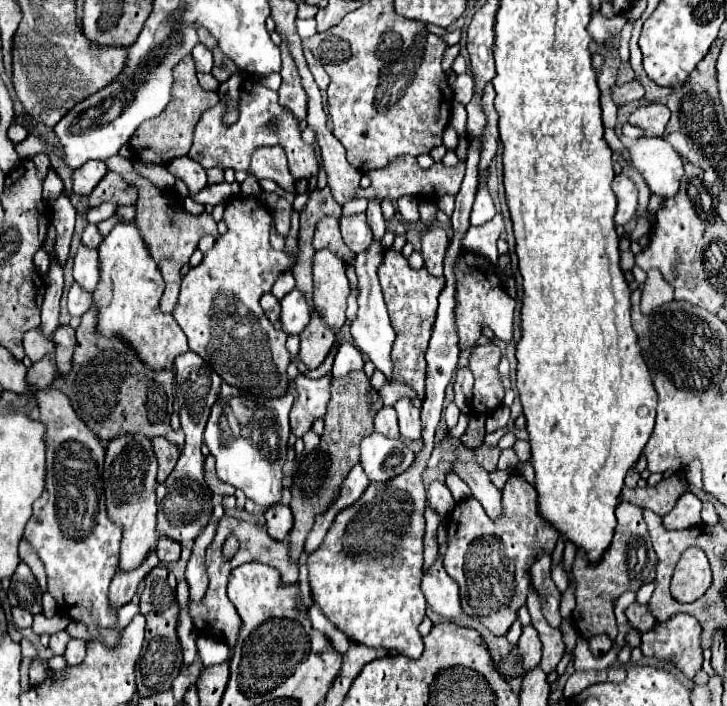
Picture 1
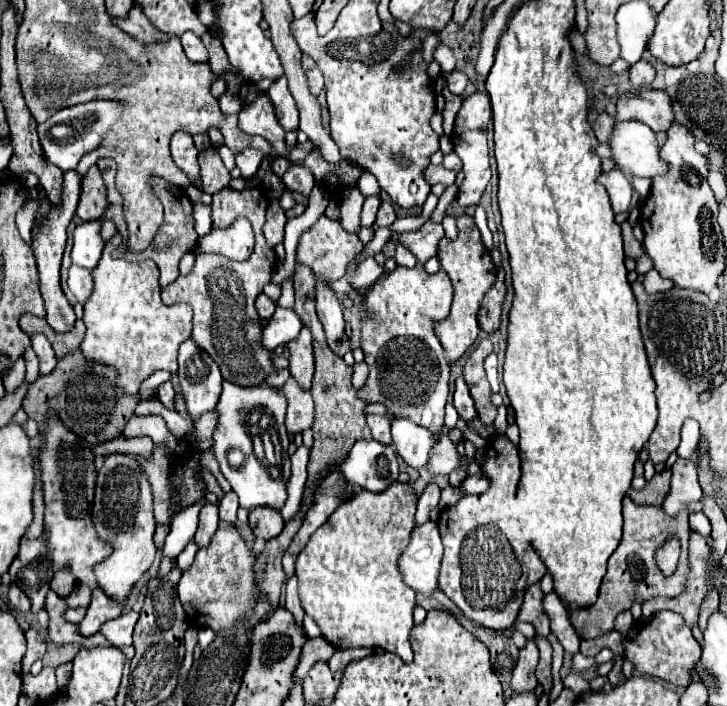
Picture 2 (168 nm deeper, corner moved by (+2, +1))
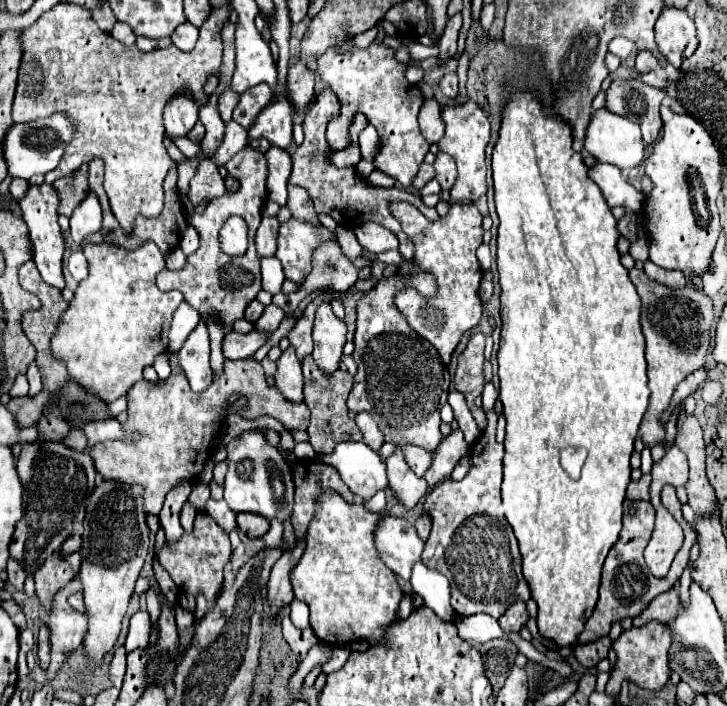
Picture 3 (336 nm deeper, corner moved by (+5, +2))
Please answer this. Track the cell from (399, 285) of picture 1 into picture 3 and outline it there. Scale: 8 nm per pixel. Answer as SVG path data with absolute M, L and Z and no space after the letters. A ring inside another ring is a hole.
M416 272L412 276L394 274L382 278L374 290L358 300L356 348L352 354L358 364L358 374L354 376L354 386L348 396L348 408L352 412L372 414L386 442L416 444L434 452L442 440L440 408L448 398L450 374L444 362L440 362L436 348L408 326L406 318L394 304L394 296L408 286L424 298L436 296L436 278L428 272Z

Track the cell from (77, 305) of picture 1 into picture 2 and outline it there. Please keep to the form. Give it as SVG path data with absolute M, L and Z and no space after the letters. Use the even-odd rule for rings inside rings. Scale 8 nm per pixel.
M73 263L69 269L67 283L69 283L69 289L73 291L73 295L77 297L79 303L85 303L85 299L89 299L91 289L93 289L93 279L91 279L89 269L83 269L83 267Z

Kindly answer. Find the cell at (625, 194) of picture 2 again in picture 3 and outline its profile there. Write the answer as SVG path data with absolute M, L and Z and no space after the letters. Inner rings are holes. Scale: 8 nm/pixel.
M596 164L588 170L588 176L600 186L606 202L610 208L622 206L632 212L638 212L644 202L644 194L638 192L624 176L622 172L612 164Z

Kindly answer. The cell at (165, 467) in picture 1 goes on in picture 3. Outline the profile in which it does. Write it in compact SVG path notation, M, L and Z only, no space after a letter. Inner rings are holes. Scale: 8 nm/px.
M72 428L72 430L68 432L68 436L62 440L62 444L70 446L72 450L80 450L80 452L84 452L86 448L90 450L90 446L88 446L88 438L84 436L84 432L82 432L80 428Z

